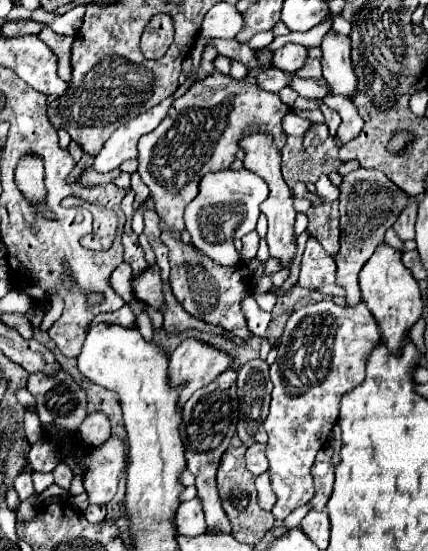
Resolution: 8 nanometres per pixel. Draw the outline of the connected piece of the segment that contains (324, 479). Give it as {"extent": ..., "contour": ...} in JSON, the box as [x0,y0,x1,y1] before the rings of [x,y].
{"extent":[310,447,334,511],"contour":[[[324,447],[318,457],[316,463],[312,467],[312,477],[314,477],[314,485],[316,485],[316,495],[310,499],[310,507],[322,511],[326,507],[326,501],[330,499],[332,493],[332,483],[334,483],[334,463],[332,463],[332,447]]]}

